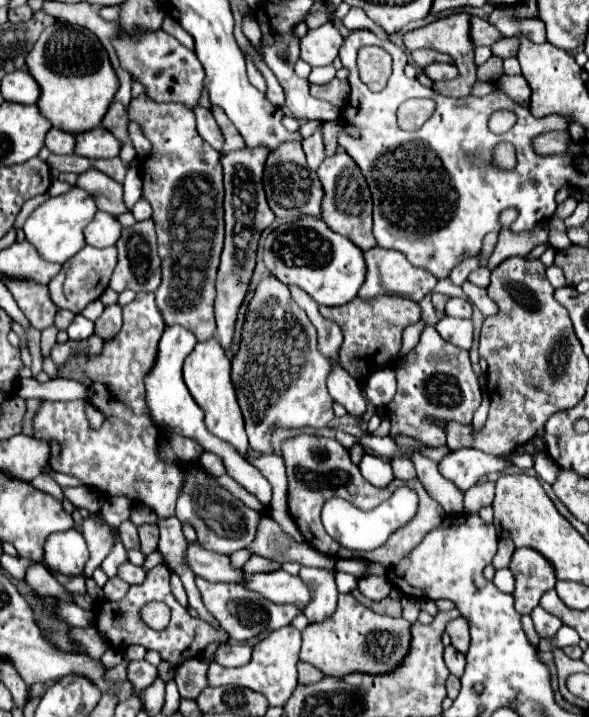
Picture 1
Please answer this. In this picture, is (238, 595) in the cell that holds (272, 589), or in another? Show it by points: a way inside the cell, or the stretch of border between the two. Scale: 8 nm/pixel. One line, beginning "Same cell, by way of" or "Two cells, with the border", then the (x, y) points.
Two cells, with the border (243, 583), (246, 588), (263, 594), (274, 604), (294, 605), (299, 607), (302, 612)

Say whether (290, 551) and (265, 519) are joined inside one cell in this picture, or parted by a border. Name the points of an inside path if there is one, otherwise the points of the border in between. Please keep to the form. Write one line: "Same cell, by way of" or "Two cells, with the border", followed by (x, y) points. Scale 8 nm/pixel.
Same cell, by way of (271, 540)

